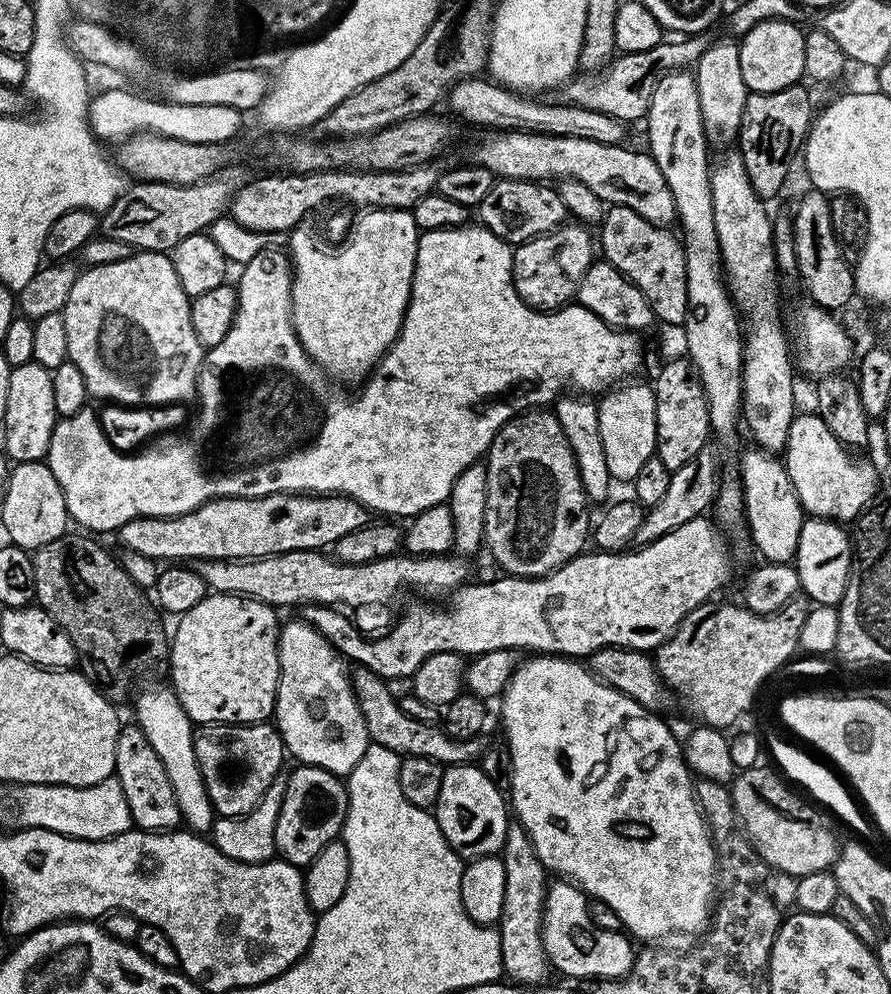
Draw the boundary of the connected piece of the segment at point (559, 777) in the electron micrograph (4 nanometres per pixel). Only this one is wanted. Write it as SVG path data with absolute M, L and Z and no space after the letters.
M540 654L535 659L521 663L519 675L528 676L536 668L536 684L542 691L536 697L528 696L525 700L516 700L516 691L520 684L516 678L509 679L507 688L502 693L504 705L500 708L500 716L504 719L504 736L508 739L506 749L512 759L512 774L510 787L510 808L515 819L519 821L529 835L530 842L537 852L538 858L549 873L560 878L567 878L581 892L587 894L593 901L610 906L614 914L618 914L621 925L629 937L640 942L660 942L663 936L671 932L696 932L700 934L707 929L714 907L716 894L716 850L708 831L704 813L696 803L694 791L694 776L684 760L684 749L681 741L659 720L659 715L653 714L634 698L626 693L611 688L597 679L583 663L572 658Z

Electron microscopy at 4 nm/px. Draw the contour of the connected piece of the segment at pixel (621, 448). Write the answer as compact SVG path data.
M636 382L613 387L598 400L598 426L602 430L606 467L616 482L632 482L638 470L656 454L656 393L651 383L632 383Z

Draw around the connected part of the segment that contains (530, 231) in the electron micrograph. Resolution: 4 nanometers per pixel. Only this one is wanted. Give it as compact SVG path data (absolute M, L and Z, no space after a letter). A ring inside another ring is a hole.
M497 178L494 186L478 205L479 223L492 231L492 235L515 246L525 240L533 240L544 232L552 232L569 219L566 202L562 202L555 187L545 186L535 180L506 180Z

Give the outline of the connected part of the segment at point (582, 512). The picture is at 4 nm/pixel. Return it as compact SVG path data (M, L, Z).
M529 410L521 412L510 422L506 422L498 430L496 437L492 439L491 446L486 453L486 526L484 527L484 544L486 552L496 559L496 564L501 569L501 573L510 576L521 576L523 580L535 580L538 576L549 576L555 568L562 567L566 562L570 562L574 557L581 555L585 551L590 540L590 522L588 524L588 507L590 501L588 495L584 493L582 478L578 474L578 466L574 462L574 450L570 450L570 442L566 442L566 434L562 434L562 426L558 426L558 418L552 410Z

